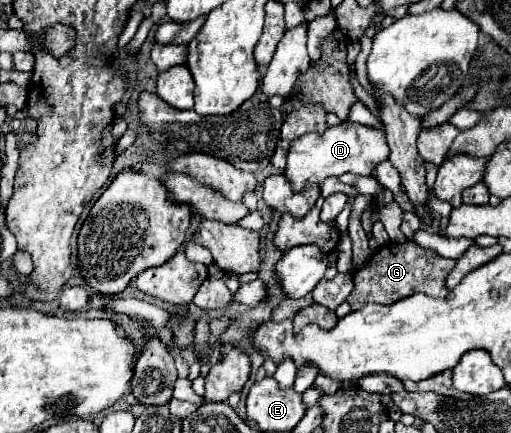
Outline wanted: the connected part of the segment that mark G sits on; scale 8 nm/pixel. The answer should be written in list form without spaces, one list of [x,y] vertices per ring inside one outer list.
[[[406,241],[402,245],[388,243],[380,247],[370,257],[366,267],[354,275],[354,291],[348,295],[346,301],[352,305],[352,309],[362,309],[366,303],[392,305],[418,291],[430,297],[444,299],[450,293],[446,287],[446,275],[454,269],[454,265],[456,263],[452,259],[444,259],[438,253],[422,249],[412,241]]]

